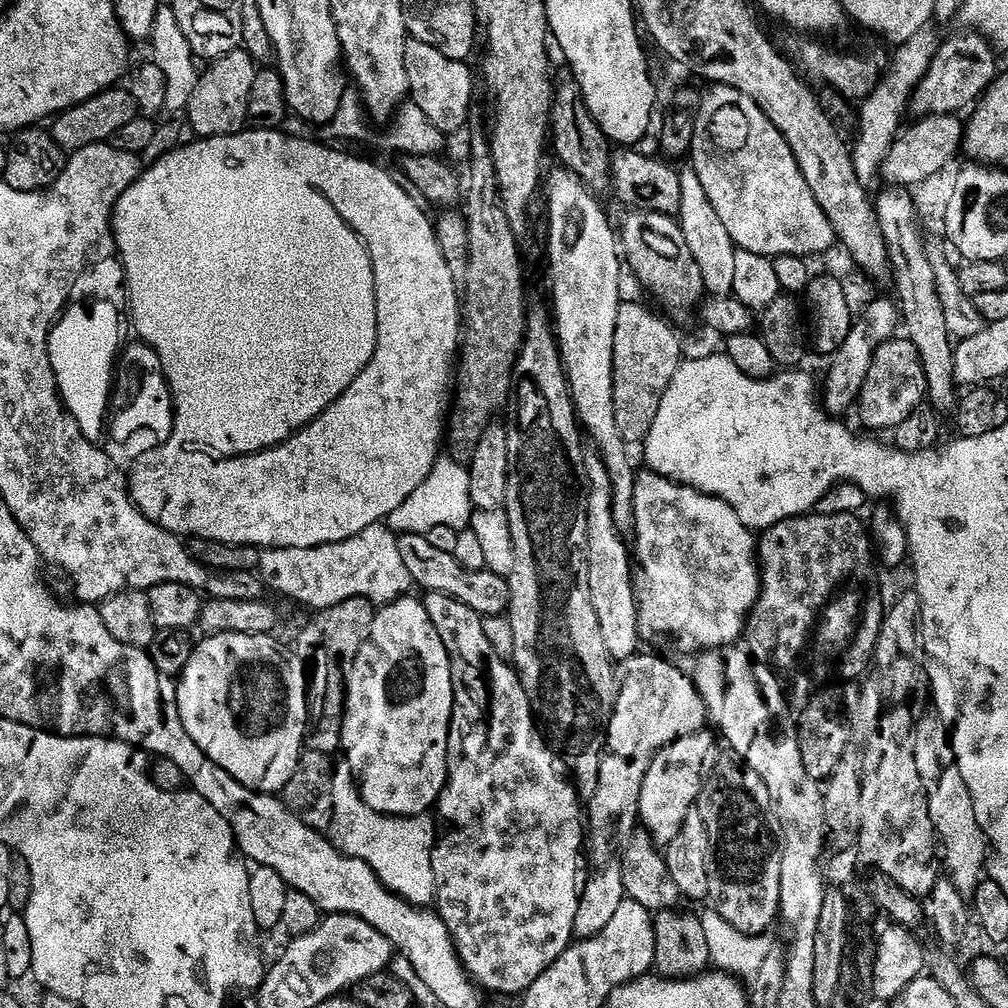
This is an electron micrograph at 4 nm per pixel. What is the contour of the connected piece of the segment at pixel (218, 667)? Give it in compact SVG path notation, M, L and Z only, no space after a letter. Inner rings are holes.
M272 634L204 636L176 684L176 701L186 734L242 786L269 794L283 793L286 782L294 778L294 770L298 770L298 762L305 751L304 733L308 731L305 661L295 651L283 648L276 638Z

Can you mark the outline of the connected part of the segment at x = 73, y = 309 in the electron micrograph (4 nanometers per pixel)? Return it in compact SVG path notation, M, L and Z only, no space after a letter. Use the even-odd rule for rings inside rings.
M68 295L64 297L67 306L48 336L48 353L60 397L68 412L78 422L83 437L96 444L100 442L103 432L105 435L108 426L115 365L121 347L122 322L119 316L122 312L114 304L104 304L104 298L99 298L97 295L90 298L85 302L85 297L79 296L71 302ZM80 356L82 356L81 368Z

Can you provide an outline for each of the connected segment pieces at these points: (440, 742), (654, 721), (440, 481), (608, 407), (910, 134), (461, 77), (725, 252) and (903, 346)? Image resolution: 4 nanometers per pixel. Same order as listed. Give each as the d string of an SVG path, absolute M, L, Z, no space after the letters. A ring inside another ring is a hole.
M411 595L401 596L377 611L374 626L370 626L370 638L366 638L362 650L358 650L358 658L354 658L351 668L348 669L348 701L344 707L342 756L352 767L360 797L366 802L366 806L387 816L422 816L431 813L439 805L440 795L448 784L448 735L452 725L452 708L456 705L452 685L452 663L446 646L442 646L442 638L438 638L438 630L434 630L434 622L430 622L430 614L426 614L423 599L412 599Z
M644 655L631 656L618 668L616 702L608 717L607 751L613 756L648 758L678 738L686 738L706 728L708 711L687 671L656 656Z
M442 456L431 468L426 482L418 486L398 510L391 512L386 524L400 536L406 533L427 535L435 526L448 526L462 532L471 527L473 511L467 467L449 456Z
M557 167L555 171L546 178L546 190L548 188L548 268L552 271L552 304L554 309L554 331L556 333L556 343L560 348L560 360L564 364L564 376L568 379L568 389L572 395L572 404L576 408L576 419L583 431L593 440L595 451L599 452L600 457L606 462L606 470L610 472L610 486L612 487L612 506L614 508L614 522L621 533L628 534L634 528L634 486L638 475L637 469L632 469L632 460L628 457L630 452L629 445L624 443L622 434L618 434L618 424L614 422L614 330L618 326L618 310L622 303L620 297L620 264L622 268L622 256L618 251L618 238L614 228L611 228L610 222L602 210L599 200L595 193L589 189L576 174L566 171L564 168Z
M934 115L917 119L910 130L905 129L897 137L887 152L880 167L881 181L889 187L911 188L948 166L963 147L964 124L959 120L957 115Z
M411 38L406 42L406 78L408 79L408 90L410 93L411 103L418 106L418 110L422 110L422 114L426 114L426 118L430 118L430 122L434 122L434 126L438 126L438 130L445 134L456 132L468 120L468 111L472 108L472 72L467 67L469 66L462 60L451 60L446 58L446 54L442 54L442 50L434 50L434 46L426 46L426 42L418 42Z
M690 166L679 169L681 202L678 223L682 230L682 238L686 238L686 246L690 246L690 254L694 254L694 262L698 262L698 270L702 273L704 291L708 296L732 296L734 290L734 254L737 244L730 238L722 218L718 218L718 210L714 210L714 202L706 195L702 186L702 178Z
M893 338L885 342L874 354L870 374L860 392L858 412L860 420L876 432L891 433L912 411L925 403L928 395L926 374L918 350L906 338Z

